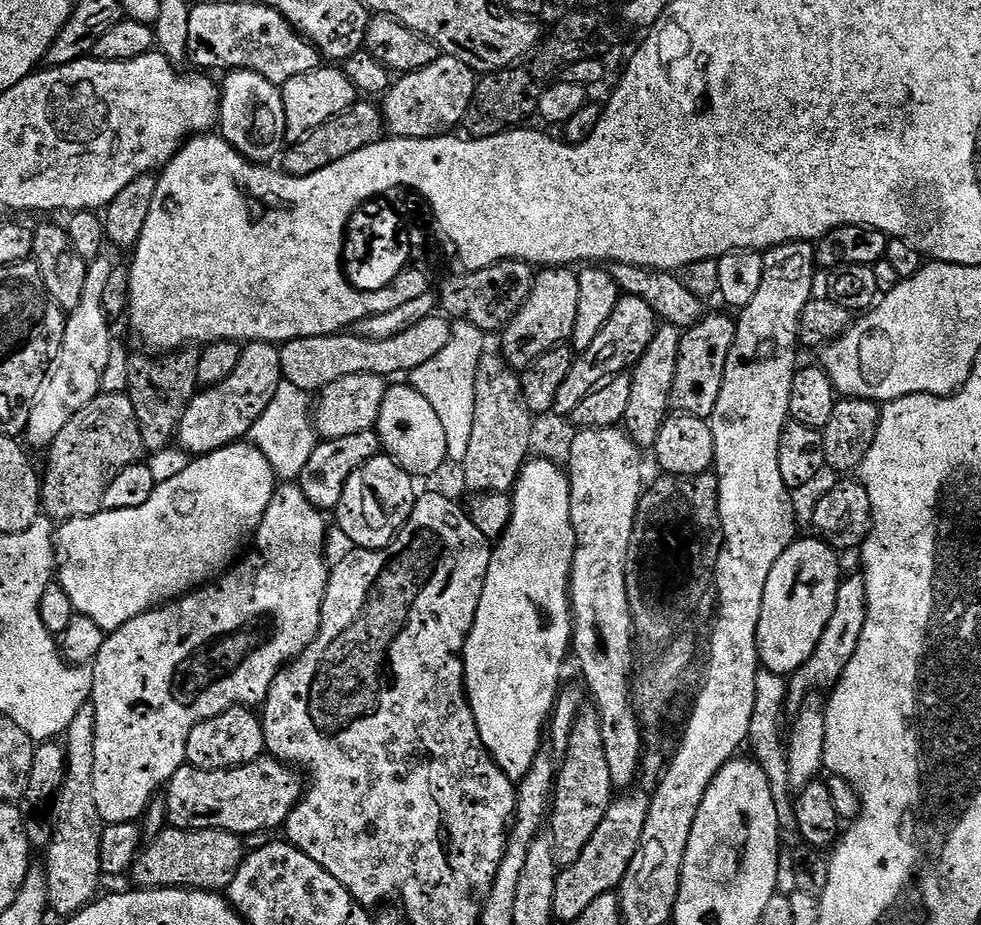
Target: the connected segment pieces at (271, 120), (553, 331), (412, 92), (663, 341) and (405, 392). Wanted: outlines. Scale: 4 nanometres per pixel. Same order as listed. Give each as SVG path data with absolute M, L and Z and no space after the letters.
M232 70L225 76L228 77L224 84L222 80L220 88L219 135L235 152L251 160L253 164L271 165L272 159L276 155L277 159L285 151L284 140L288 136L281 89L257 72Z
M548 266L537 275L530 290L530 298L526 298L522 310L518 310L518 314L505 326L499 337L504 347L502 355L510 367L517 370L529 368L534 361L542 358L542 354L571 341L578 318L579 281L579 275L568 266Z
M443 54L422 70L403 73L382 97L385 129L401 140L429 140L431 136L451 133L455 124L456 127L463 125L466 110L474 98L477 79L477 73L470 66L466 66L466 62Z
M661 323L654 338L650 338L650 346L646 346L646 354L642 354L635 368L631 369L630 402L626 405L622 427L641 450L655 449L658 434L662 434L662 426L669 418L681 335L681 329Z
M411 383L395 384L389 387L376 419L374 430L380 435L380 447L413 478L432 476L448 460L442 421L434 411L434 406L430 406L430 402L426 402L426 398L422 398L422 394L418 394Z

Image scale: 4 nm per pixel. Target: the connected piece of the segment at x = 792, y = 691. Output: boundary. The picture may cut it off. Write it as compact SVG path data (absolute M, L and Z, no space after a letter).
M845 575L838 586L838 594L834 598L834 614L830 614L830 622L826 622L826 630L822 630L822 638L818 638L818 646L814 646L814 654L797 672L791 673L787 681L787 707L799 710L816 692L827 693L835 688L841 680L846 666L850 666L850 658L854 658L854 650L858 650L858 638L862 638L862 626L866 626L866 586L863 575Z

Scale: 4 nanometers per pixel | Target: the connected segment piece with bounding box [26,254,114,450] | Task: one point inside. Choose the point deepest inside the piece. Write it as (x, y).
(72, 381)

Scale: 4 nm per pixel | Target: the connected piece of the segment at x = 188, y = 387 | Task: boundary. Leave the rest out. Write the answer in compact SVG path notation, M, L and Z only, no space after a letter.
M189 346L159 358L143 355L134 357L128 364L126 394L130 402L134 402L134 414L138 414L144 447L149 453L154 453L169 447L177 439L182 418L201 387L198 382L200 353Z

